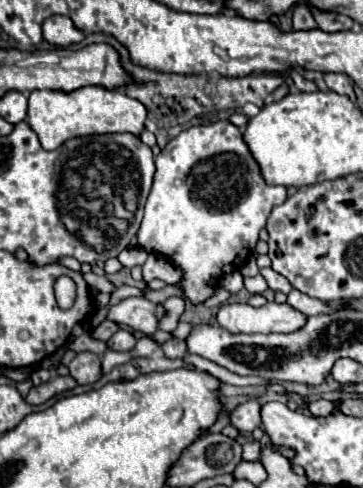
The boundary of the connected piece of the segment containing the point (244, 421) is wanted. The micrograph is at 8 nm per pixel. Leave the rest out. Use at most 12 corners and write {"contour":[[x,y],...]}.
{"contour":[[260,402],[238,404],[230,424],[250,434],[260,426]]}

